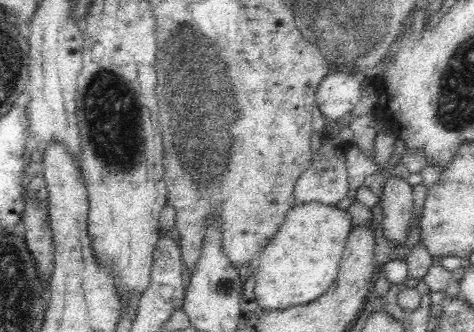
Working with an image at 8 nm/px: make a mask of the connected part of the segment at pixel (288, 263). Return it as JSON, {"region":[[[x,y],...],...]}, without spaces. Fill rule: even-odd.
{"region":[[[319,202],[296,203],[279,231],[255,259],[255,300],[263,310],[278,310],[315,301],[338,275],[343,249],[352,231],[351,214]]]}

